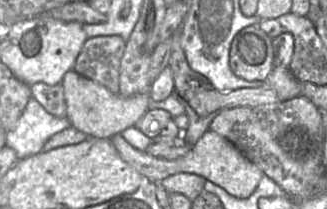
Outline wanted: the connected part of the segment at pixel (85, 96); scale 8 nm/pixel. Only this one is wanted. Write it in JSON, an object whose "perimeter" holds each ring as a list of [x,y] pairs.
{"perimeter":[[[74,70],[65,73],[62,82],[67,106],[66,118],[89,138],[110,139],[125,129],[136,126],[148,111],[150,94],[138,93],[123,97],[113,94],[105,86],[83,77]]]}

